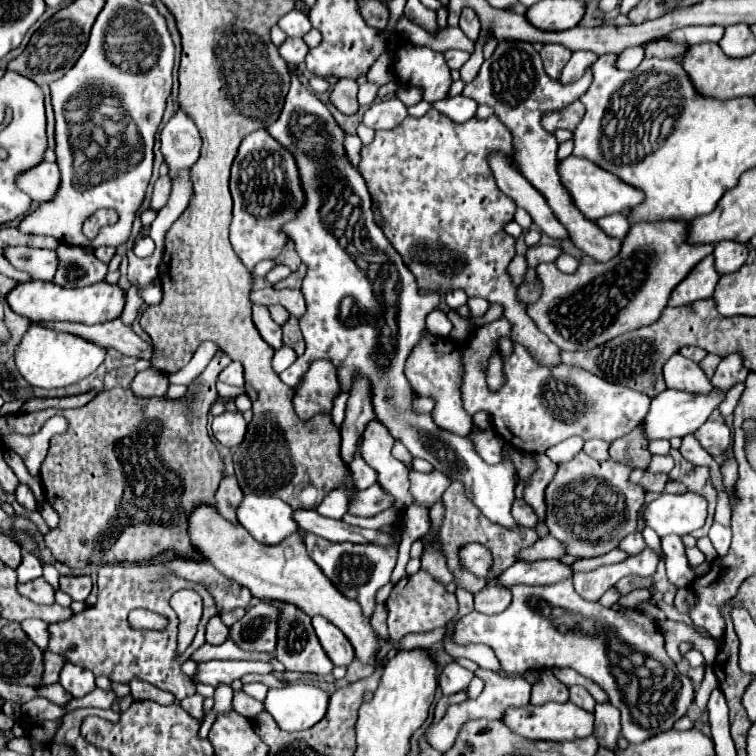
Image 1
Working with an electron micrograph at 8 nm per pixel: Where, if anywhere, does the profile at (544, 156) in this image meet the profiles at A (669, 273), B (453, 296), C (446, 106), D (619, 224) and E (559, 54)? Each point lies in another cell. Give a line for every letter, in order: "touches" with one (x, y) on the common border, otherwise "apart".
A: touches (612, 257)
B: apart
C: touches (470, 97)
D: touches (606, 233)
E: touches (545, 70)

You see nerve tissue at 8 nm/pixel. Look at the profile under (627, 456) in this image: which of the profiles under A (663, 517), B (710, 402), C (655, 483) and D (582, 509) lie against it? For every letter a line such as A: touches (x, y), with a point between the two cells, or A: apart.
A: apart
B: touches (643, 434)
C: touches (640, 468)
D: touches (621, 463)

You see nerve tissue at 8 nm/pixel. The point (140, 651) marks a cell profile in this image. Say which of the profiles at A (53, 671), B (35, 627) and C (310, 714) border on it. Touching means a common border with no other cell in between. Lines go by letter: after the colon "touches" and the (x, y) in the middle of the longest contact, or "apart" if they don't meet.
A: touches (57, 654)
B: touches (48, 637)
C: apart

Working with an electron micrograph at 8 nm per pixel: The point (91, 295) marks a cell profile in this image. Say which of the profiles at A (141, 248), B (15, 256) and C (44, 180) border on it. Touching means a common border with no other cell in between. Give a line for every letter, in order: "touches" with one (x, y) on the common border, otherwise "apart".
A: apart
B: touches (42, 280)
C: apart

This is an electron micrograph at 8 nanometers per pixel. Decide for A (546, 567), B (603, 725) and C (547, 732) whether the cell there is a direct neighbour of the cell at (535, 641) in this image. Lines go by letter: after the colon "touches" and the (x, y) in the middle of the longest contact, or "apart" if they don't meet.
A: touches (538, 584)
B: touches (619, 713)
C: touches (514, 707)

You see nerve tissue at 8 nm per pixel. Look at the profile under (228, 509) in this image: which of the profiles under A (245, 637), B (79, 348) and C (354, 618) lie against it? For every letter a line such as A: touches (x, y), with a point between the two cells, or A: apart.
A: apart
B: apart
C: touches (225, 518)

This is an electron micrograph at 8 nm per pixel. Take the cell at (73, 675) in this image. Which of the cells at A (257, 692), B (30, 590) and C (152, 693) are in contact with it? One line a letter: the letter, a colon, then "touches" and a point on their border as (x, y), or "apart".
A: apart
B: apart
C: apart

